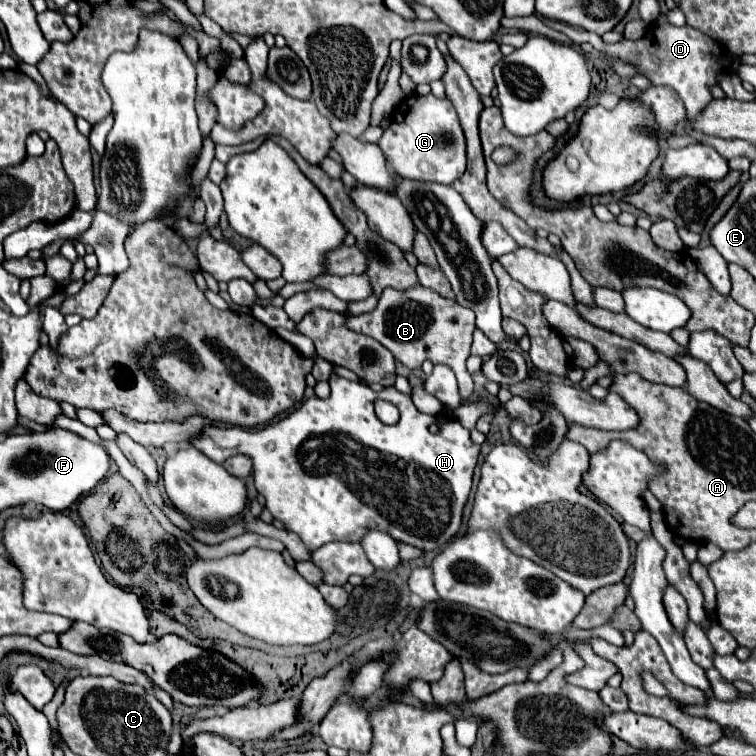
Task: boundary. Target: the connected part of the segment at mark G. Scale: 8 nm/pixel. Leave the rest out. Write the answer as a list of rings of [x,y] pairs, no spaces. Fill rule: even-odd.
[[[414,94],[402,100],[392,116],[392,124],[380,138],[380,150],[394,170],[412,180],[452,184],[466,170],[466,140],[454,106],[448,98],[438,100],[432,94]]]

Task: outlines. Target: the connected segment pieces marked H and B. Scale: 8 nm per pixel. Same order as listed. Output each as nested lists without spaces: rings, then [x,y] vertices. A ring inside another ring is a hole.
[[[332,372],[328,398],[308,398],[280,422],[258,430],[240,426],[208,426],[198,440],[192,440],[192,444],[218,464],[222,464],[226,456],[248,456],[254,464],[256,490],[266,498],[266,508],[284,524],[286,530],[296,532],[310,552],[334,540],[360,542],[370,530],[386,532],[396,542],[406,542],[424,552],[434,552],[460,530],[462,512],[480,454],[480,446],[470,440],[470,432],[456,418],[440,422],[438,434],[430,434],[428,426],[434,422],[438,422],[436,416],[418,412],[410,396],[398,392],[394,386],[388,386],[382,392],[372,392],[368,386],[350,382]],[[376,398],[384,398],[398,406],[398,424],[386,426],[376,418]]]
[[[414,286],[406,292],[398,292],[394,288],[386,288],[378,300],[378,306],[370,314],[348,316],[346,326],[354,332],[374,336],[382,346],[386,346],[404,366],[416,370],[424,360],[432,360],[434,364],[446,364],[454,370],[460,386],[462,400],[468,400],[474,392],[472,376],[466,370],[466,358],[470,356],[472,332],[474,332],[474,312],[456,304],[454,300],[446,300],[436,292]]]

